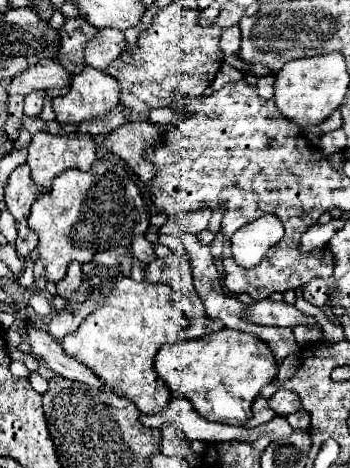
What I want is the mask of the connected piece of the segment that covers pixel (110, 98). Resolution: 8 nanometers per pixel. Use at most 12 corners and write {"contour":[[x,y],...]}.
{"contour":[[85,65],[53,99],[59,123],[81,123],[119,103],[117,81]]}

